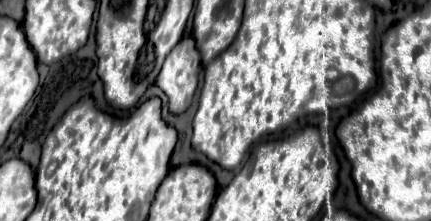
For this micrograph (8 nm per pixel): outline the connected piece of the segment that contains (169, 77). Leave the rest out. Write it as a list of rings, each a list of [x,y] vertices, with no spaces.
[[[183,36],[175,50],[167,54],[157,78],[157,86],[169,98],[171,112],[181,114],[189,108],[199,82],[199,70],[201,58],[195,48],[195,40],[191,36]]]

